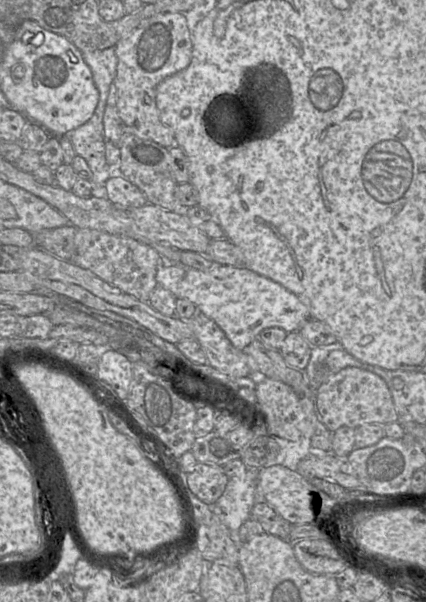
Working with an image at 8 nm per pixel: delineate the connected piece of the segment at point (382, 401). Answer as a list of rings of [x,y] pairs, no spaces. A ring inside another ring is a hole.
[[[347,367],[315,391],[315,407],[320,422],[330,431],[341,427],[358,428],[364,424],[386,425],[398,421],[391,392],[386,382],[373,372]]]

